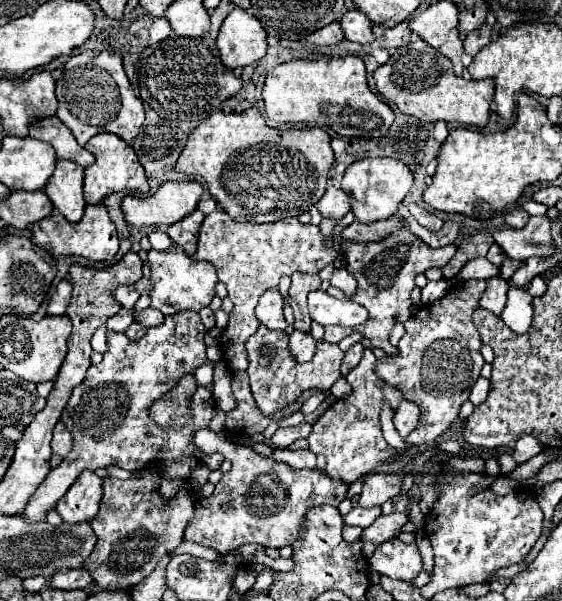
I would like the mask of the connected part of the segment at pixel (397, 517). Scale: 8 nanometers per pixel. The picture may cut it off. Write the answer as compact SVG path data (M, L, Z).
M391 513L391 515L379 515L377 521L373 521L373 525L369 525L367 529L363 529L361 535L361 551L363 555L369 559L373 555L373 551L377 549L377 545L389 541L395 537L397 531L401 531L401 527L407 523L407 513Z

